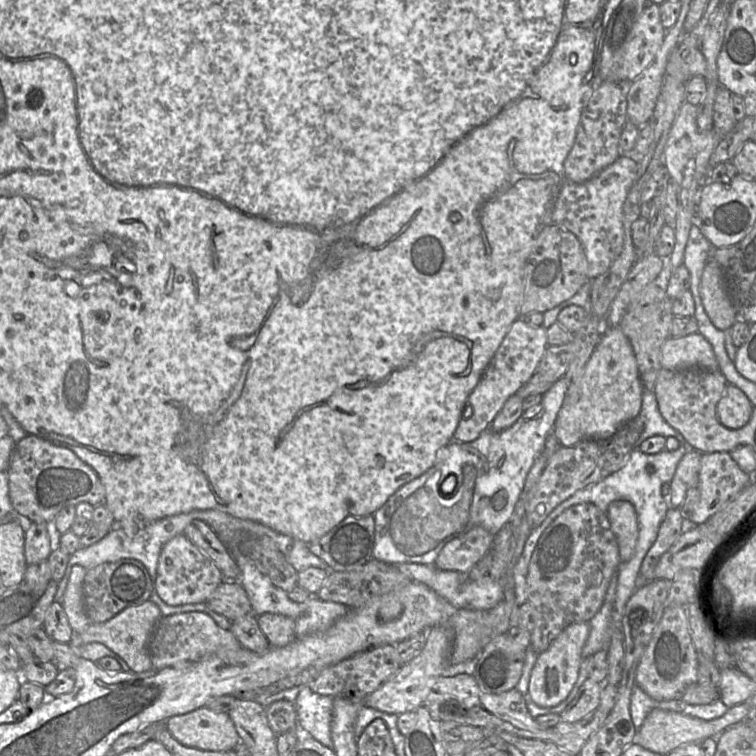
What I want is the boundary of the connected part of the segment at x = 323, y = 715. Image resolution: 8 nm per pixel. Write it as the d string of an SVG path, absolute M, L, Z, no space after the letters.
M308 685L299 687L300 692L294 701L298 726L305 730L308 736L332 749L331 720L334 698L318 694Z

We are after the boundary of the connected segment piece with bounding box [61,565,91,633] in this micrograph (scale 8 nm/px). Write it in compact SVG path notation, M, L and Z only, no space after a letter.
M74 565L72 567L61 604L75 633L82 633L91 623L85 610L83 596L83 581L86 571L82 566Z

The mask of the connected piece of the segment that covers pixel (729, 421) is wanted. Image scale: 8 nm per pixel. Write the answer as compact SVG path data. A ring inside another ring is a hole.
M727 384L716 407L720 423L731 430L744 427L750 420L753 405L742 390Z

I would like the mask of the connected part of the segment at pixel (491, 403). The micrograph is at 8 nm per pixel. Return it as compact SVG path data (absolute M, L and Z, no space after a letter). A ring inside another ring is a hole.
M521 318L515 320L478 384L470 393L453 440L460 443L472 442L482 432L490 429L505 402L518 393L533 376L548 346L546 329L543 326L532 327Z

